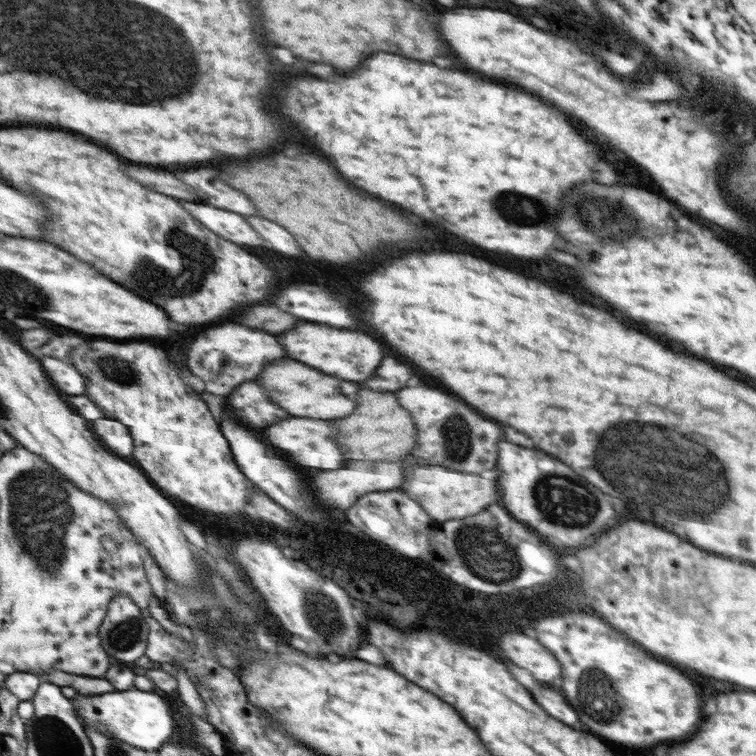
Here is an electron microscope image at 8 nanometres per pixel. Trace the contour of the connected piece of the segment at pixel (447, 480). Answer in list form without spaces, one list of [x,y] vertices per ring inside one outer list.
[[[428,464],[408,466],[408,468],[404,466],[404,484],[400,486],[400,489],[412,496],[412,499],[419,501],[428,515],[438,522],[446,522],[448,519],[466,519],[500,501],[499,485],[496,484],[496,479],[488,480],[482,476]]]

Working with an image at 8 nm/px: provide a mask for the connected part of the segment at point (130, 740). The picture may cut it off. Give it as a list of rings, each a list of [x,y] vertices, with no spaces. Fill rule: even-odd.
[[[128,690],[128,692],[112,692],[112,694],[106,693],[105,695],[78,695],[74,698],[74,705],[76,705],[76,711],[83,721],[88,721],[89,724],[97,724],[99,728],[113,736],[118,738],[125,744],[132,744],[141,750],[148,750],[149,752],[158,751],[162,744],[168,742],[168,738],[174,734],[174,720],[170,716],[170,710],[168,710],[168,704],[164,698],[158,696],[160,693],[155,692],[142,692],[142,690]]]

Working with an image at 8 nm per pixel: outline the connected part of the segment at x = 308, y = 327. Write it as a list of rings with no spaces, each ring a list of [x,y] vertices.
[[[298,324],[294,330],[284,332],[284,344],[292,348],[290,358],[300,360],[304,364],[312,364],[312,368],[320,368],[330,376],[340,374],[340,378],[356,382],[370,380],[376,368],[380,366],[382,358],[386,356],[386,348],[376,338],[352,330],[338,330],[324,324]]]

